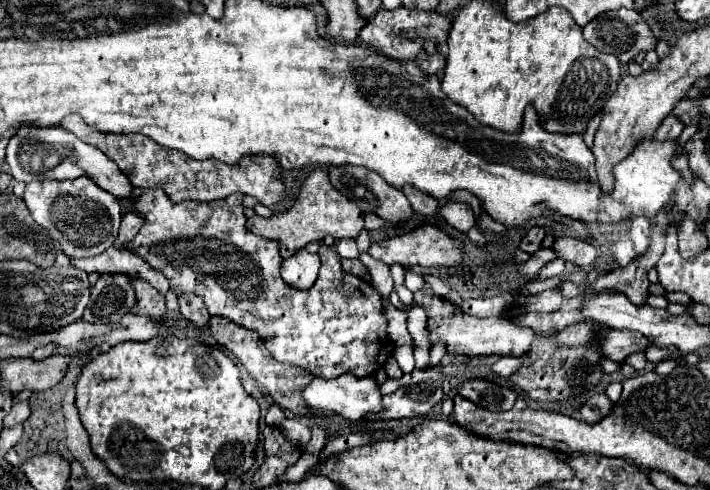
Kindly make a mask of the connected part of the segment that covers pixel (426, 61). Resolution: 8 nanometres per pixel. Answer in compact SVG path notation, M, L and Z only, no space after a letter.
M434 53L434 55L426 55L422 61L420 61L420 69L426 73L426 75L436 75L436 77L442 77L442 71L444 71L444 57Z

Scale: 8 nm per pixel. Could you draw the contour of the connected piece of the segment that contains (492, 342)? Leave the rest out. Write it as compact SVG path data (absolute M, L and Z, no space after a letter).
M414 293L414 301L420 301L428 309L428 329L432 329L432 341L444 339L448 343L448 355L498 355L498 357L522 357L532 349L532 341L540 339L528 325L518 325L510 317L470 317L462 313L460 307L452 305L442 297L428 297L424 293Z

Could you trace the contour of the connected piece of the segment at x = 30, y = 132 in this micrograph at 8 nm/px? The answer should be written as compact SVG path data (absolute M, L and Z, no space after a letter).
M22 125L8 141L6 147L6 169L10 169L10 175L16 181L32 183L32 181L44 181L44 179L76 179L76 177L90 177L94 183L108 193L116 195L118 199L130 199L132 197L132 183L128 177L114 165L112 159L108 159L100 149L80 141L76 135L62 127L32 127Z

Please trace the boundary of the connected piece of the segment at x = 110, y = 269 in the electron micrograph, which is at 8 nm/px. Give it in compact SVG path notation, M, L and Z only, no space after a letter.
M112 247L106 249L104 253L96 255L96 257L88 257L88 259L72 259L72 265L80 271L86 273L128 273L132 277L142 277L146 279L152 287L156 287L160 293L166 293L170 289L168 279L152 269L152 265L148 265L140 255L128 251L128 249L120 249L120 247Z

